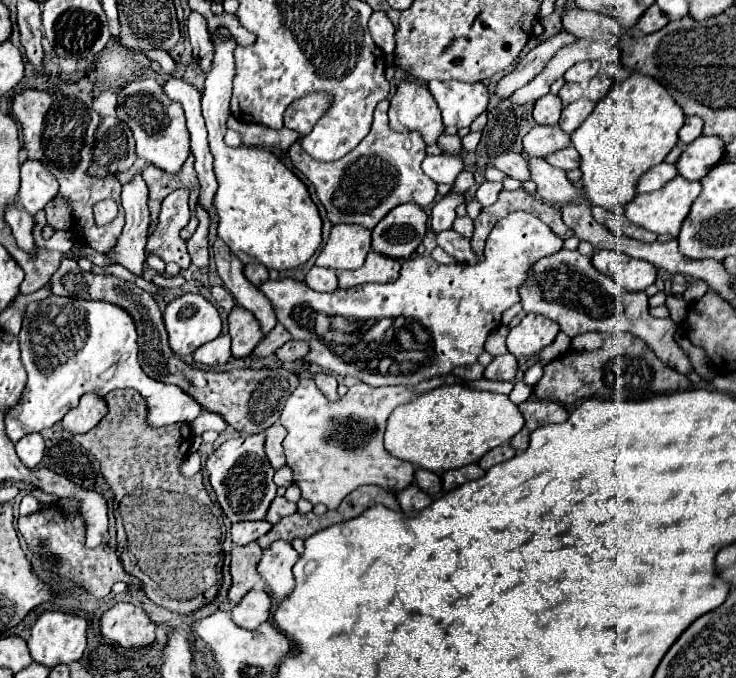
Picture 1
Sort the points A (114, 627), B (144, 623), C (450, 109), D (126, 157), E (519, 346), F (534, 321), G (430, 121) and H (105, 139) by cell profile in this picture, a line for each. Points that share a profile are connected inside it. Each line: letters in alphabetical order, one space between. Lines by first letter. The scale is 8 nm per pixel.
A B
C
D H
E F
G

